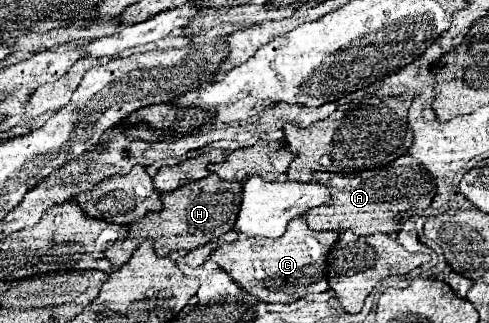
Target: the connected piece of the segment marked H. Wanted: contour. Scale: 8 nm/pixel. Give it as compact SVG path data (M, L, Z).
M209 174L209 178L189 182L179 190L161 194L163 200L161 214L149 212L145 218L141 218L141 222L129 224L131 236L125 242L115 242L105 256L113 262L113 266L121 268L133 256L137 246L147 238L151 238L157 244L157 254L161 256L167 256L173 250L187 250L187 252L195 250L211 242L213 238L233 230L241 206L241 192L243 192L241 182L227 182L221 180L217 174Z

